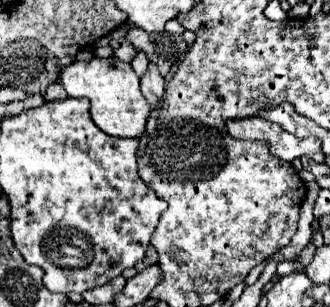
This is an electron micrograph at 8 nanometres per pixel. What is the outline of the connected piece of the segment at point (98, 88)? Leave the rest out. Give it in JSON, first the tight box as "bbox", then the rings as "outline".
{"bbox":[60,56,152,138],"outline":[[[94,56],[92,60],[86,62],[72,62],[60,72],[60,84],[70,98],[84,96],[90,100],[92,120],[108,136],[118,138],[142,136],[152,106],[140,94],[140,78],[136,76],[136,72],[128,62],[122,62],[116,56],[112,58]]]}

